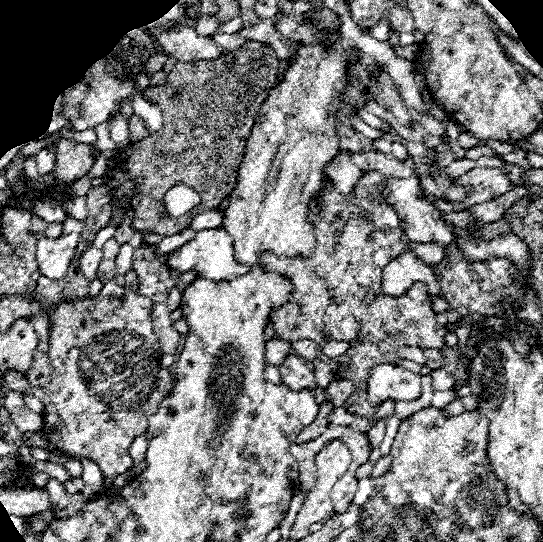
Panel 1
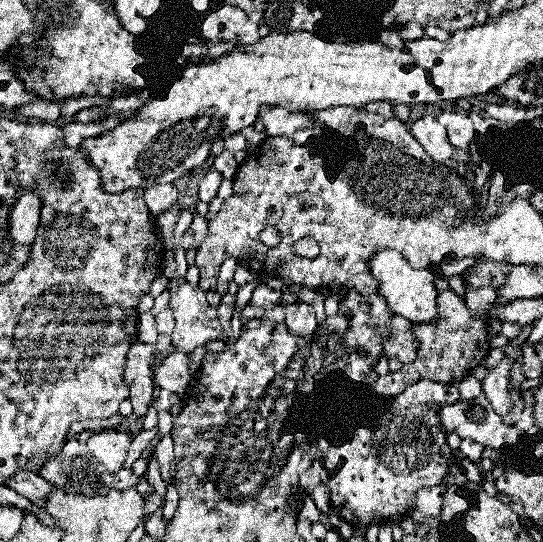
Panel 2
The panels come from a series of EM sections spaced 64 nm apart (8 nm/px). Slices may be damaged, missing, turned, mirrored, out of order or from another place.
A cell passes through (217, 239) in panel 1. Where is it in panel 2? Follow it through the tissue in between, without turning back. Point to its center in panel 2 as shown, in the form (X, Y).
(412, 294)

